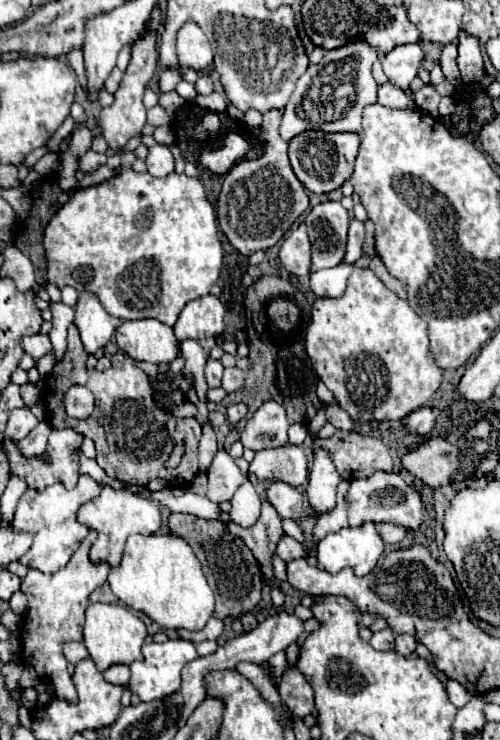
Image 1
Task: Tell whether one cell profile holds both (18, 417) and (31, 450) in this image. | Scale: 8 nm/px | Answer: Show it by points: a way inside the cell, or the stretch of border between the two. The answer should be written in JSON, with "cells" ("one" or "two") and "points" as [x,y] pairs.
{"cells":"two","points":[[18,443],[40,422]]}

